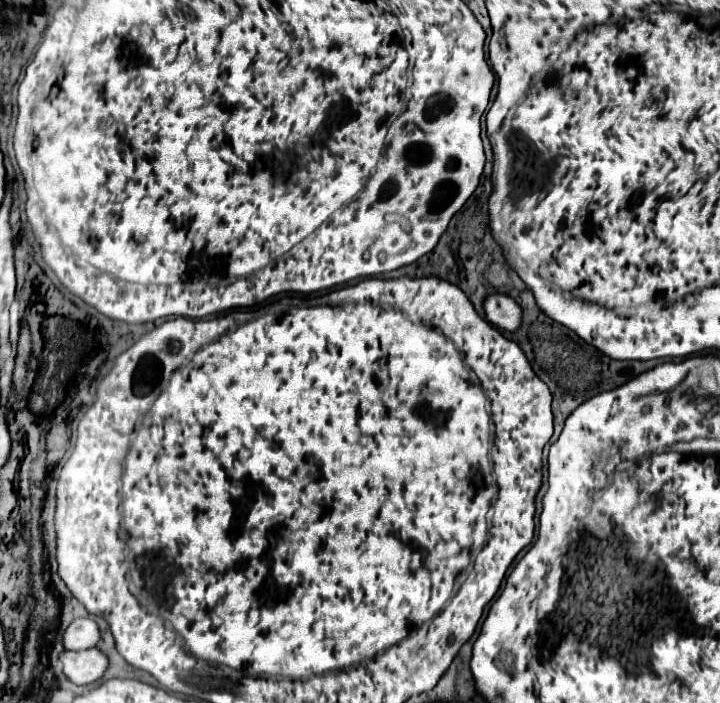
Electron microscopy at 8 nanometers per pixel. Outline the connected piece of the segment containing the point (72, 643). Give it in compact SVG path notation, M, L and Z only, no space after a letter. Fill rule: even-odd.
M76 619L64 631L64 647L68 651L84 651L88 647L96 647L100 641L100 629L92 619Z

